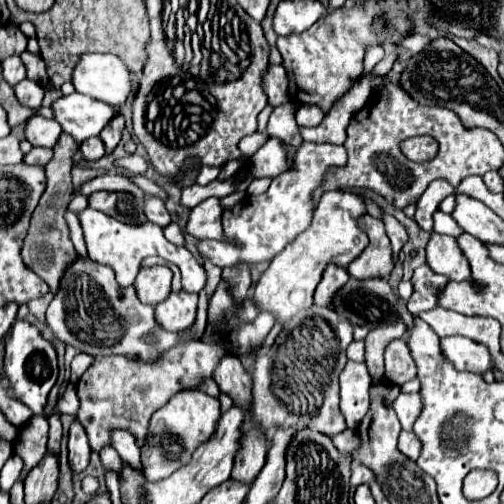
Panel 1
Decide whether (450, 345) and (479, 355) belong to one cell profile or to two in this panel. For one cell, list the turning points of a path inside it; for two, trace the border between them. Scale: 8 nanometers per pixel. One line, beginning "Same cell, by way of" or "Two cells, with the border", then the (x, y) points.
Same cell, by way of (466, 349)

